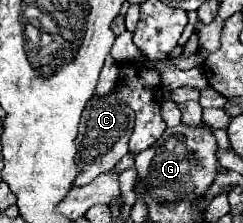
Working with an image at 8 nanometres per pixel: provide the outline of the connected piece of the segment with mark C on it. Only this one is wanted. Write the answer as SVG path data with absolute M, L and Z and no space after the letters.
M113 93L103 95L103 97L93 97L89 99L89 107L85 107L81 115L81 125L79 125L79 135L75 139L79 151L77 151L77 165L79 173L75 179L75 187L81 187L85 183L91 183L95 177L111 171L125 153L129 153L129 137L133 133L135 125L135 115L133 109L121 99L115 99Z

